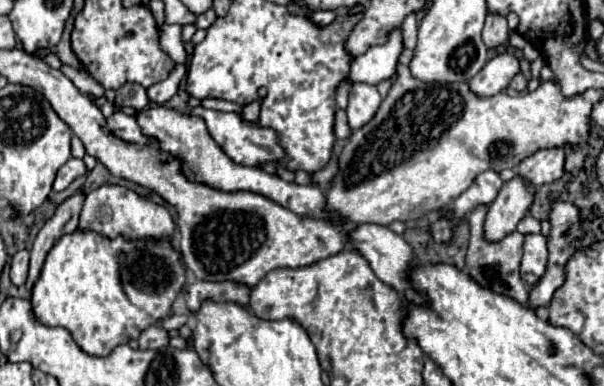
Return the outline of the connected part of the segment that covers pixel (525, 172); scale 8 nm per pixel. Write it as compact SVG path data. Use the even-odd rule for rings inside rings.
M547 148L547 150L537 150L529 158L525 158L517 166L517 174L529 180L531 186L541 186L559 180L565 172L563 168L565 168L565 150Z

